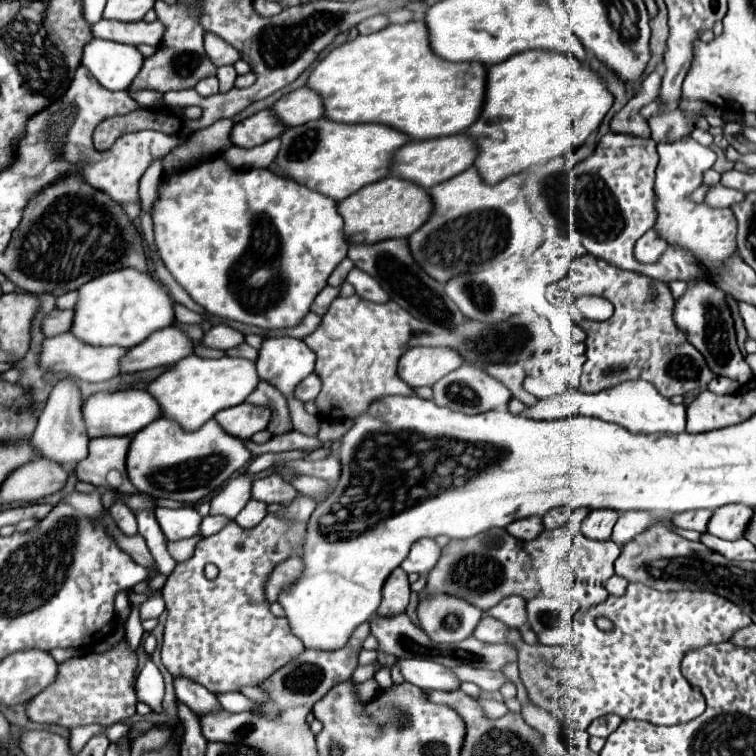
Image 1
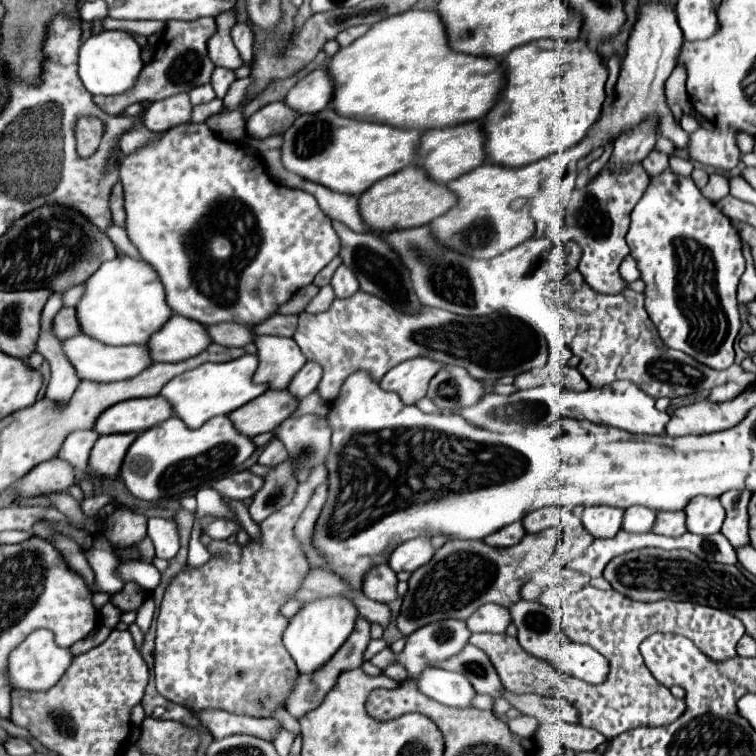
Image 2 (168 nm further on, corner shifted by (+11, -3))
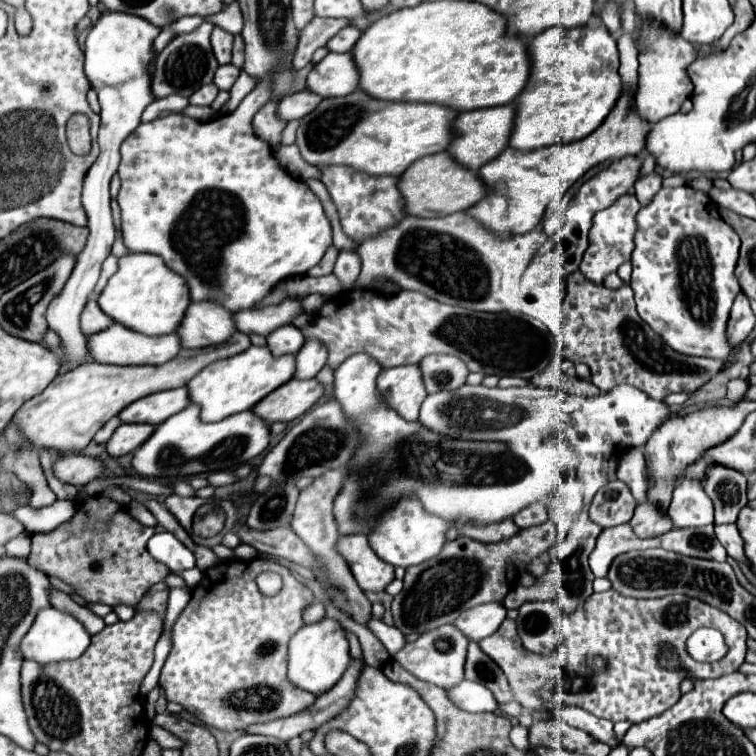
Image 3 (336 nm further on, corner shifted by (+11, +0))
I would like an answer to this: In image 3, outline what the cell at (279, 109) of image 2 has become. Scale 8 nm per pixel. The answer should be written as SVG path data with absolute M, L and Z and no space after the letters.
M299 91L293 95L287 95L285 101L281 99L281 103L277 105L277 117L285 123L293 121L293 119L301 119L307 113L311 113L317 105L321 103L319 97L313 97L313 93L309 91Z

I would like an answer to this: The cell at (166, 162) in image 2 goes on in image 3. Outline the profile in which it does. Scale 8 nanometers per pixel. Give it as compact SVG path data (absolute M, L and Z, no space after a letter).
M273 71L267 73L265 79L241 101L241 105L225 117L219 117L219 119L213 119L213 121L197 121L197 119L191 119L187 115L159 117L151 123L141 123L121 145L121 165L119 165L121 189L119 189L119 195L117 195L117 203L121 207L121 217L123 217L123 227L121 227L123 241L129 247L129 251L153 253L153 255L163 257L165 265L187 281L189 295L191 295L193 303L213 301L213 303L225 307L231 313L237 313L237 311L243 311L243 309L253 309L261 299L265 299L271 293L273 285L277 285L279 281L283 281L287 277L293 277L293 275L305 275L311 267L315 267L321 261L325 251L333 245L331 225L329 225L329 219L323 213L321 201L315 197L315 193L303 181L293 181L293 177L289 177L281 169L281 165L277 165L277 159L271 155L271 147L265 141L257 139L257 135L253 133L251 119L269 101L273 79L275 79L275 73Z

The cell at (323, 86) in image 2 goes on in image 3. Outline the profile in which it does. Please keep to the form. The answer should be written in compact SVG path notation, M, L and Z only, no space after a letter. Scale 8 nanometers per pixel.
M329 53L323 61L313 65L307 75L307 91L319 95L321 99L343 97L357 89L357 69L351 53Z

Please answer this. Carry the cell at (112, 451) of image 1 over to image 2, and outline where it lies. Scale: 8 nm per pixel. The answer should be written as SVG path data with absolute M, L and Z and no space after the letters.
M109 434L109 436L99 436L97 444L91 450L89 456L89 470L105 476L105 478L115 478L119 474L121 462L125 458L125 452L129 446L135 442L139 434Z

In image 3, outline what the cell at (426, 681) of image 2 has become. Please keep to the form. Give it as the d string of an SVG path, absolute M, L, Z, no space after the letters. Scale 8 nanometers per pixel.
M463 679L455 687L449 687L447 695L459 709L465 709L469 713L481 713L481 711L495 711L497 709L497 701L495 701L493 693L489 693L489 689L485 689L485 685L479 685L475 681Z

